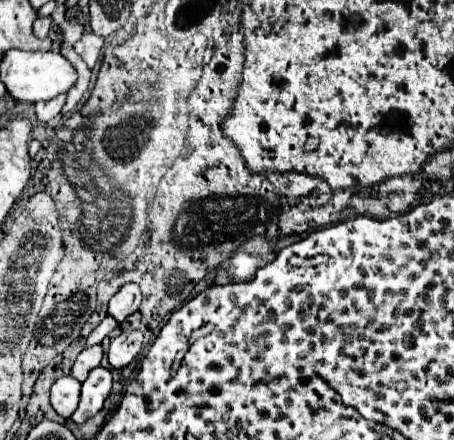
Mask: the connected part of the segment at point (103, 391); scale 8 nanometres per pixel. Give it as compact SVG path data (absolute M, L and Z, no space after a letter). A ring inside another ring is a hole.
M95 367L81 387L81 401L79 401L79 407L75 409L75 413L71 415L71 419L75 423L83 423L89 417L97 415L99 409L103 407L103 401L111 393L111 385L113 385L111 371L105 367Z

